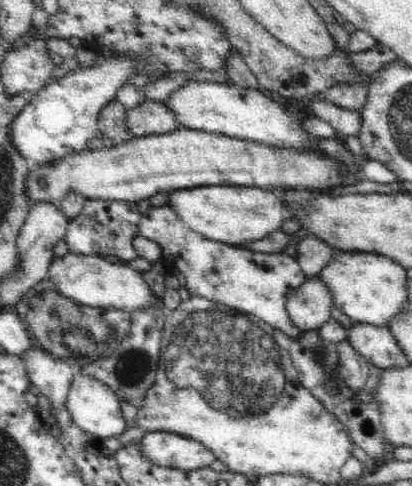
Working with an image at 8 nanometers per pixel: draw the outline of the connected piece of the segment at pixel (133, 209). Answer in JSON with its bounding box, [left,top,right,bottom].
[64,199,141,262]

